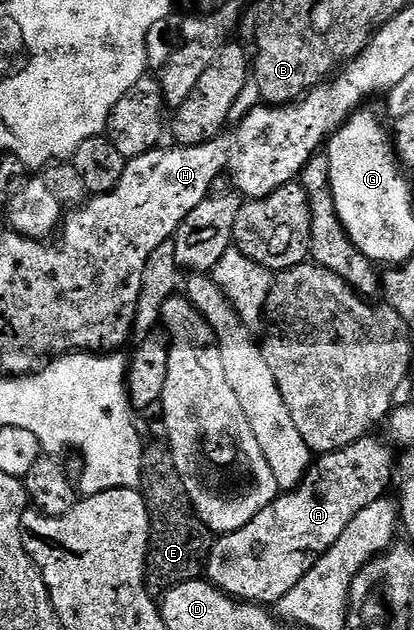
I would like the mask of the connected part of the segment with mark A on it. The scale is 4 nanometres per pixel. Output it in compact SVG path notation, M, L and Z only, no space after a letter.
M366 437L355 441L351 445L347 445L338 451L332 451L326 455L321 455L320 458L310 466L309 471L303 477L303 481L292 488L288 493L278 494L262 512L256 513L247 525L243 525L235 532L229 534L222 534L220 538L214 542L213 546L209 548L208 556L203 564L203 575L208 582L212 583L214 587L218 587L224 595L229 595L238 601L246 603L259 603L262 605L277 605L280 604L281 598L287 593L291 593L291 589L295 589L295 585L299 585L299 581L303 581L303 577L308 573L309 568L315 565L315 561L320 555L325 555L327 549L331 549L331 545L335 545L335 541L339 541L339 537L343 533L343 529L347 529L347 525L351 525L351 521L355 521L355 517L359 513L363 513L363 509L367 509L367 505L371 505L377 499L382 498L386 494L385 491L390 490L391 484L395 479L395 454L389 447L384 447L379 440L374 437Z

